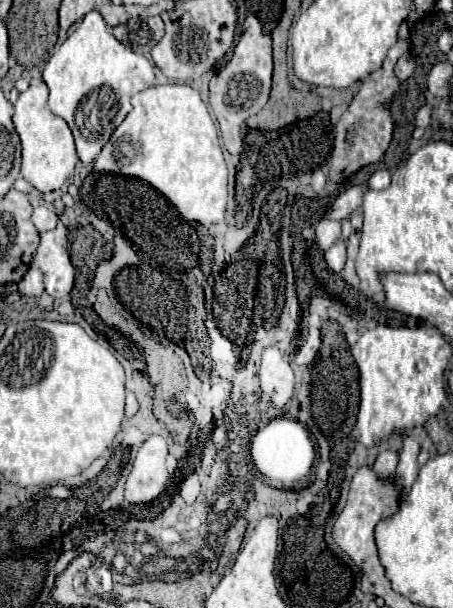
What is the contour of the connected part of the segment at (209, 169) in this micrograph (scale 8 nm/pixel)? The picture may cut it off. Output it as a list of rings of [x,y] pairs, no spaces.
[[[156,85],[136,93],[132,105],[134,109],[94,161],[94,169],[144,179],[158,189],[186,221],[198,221],[204,227],[224,221],[228,169],[218,131],[200,93],[190,85]]]

